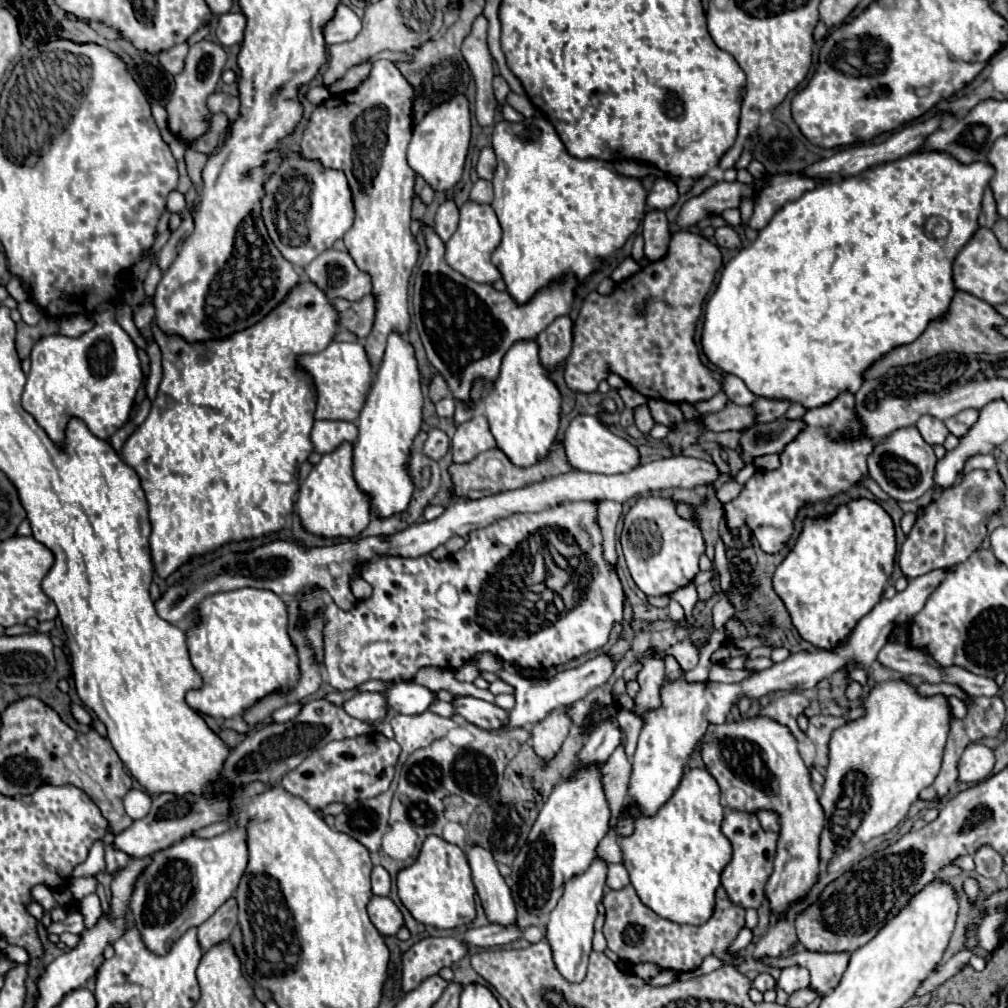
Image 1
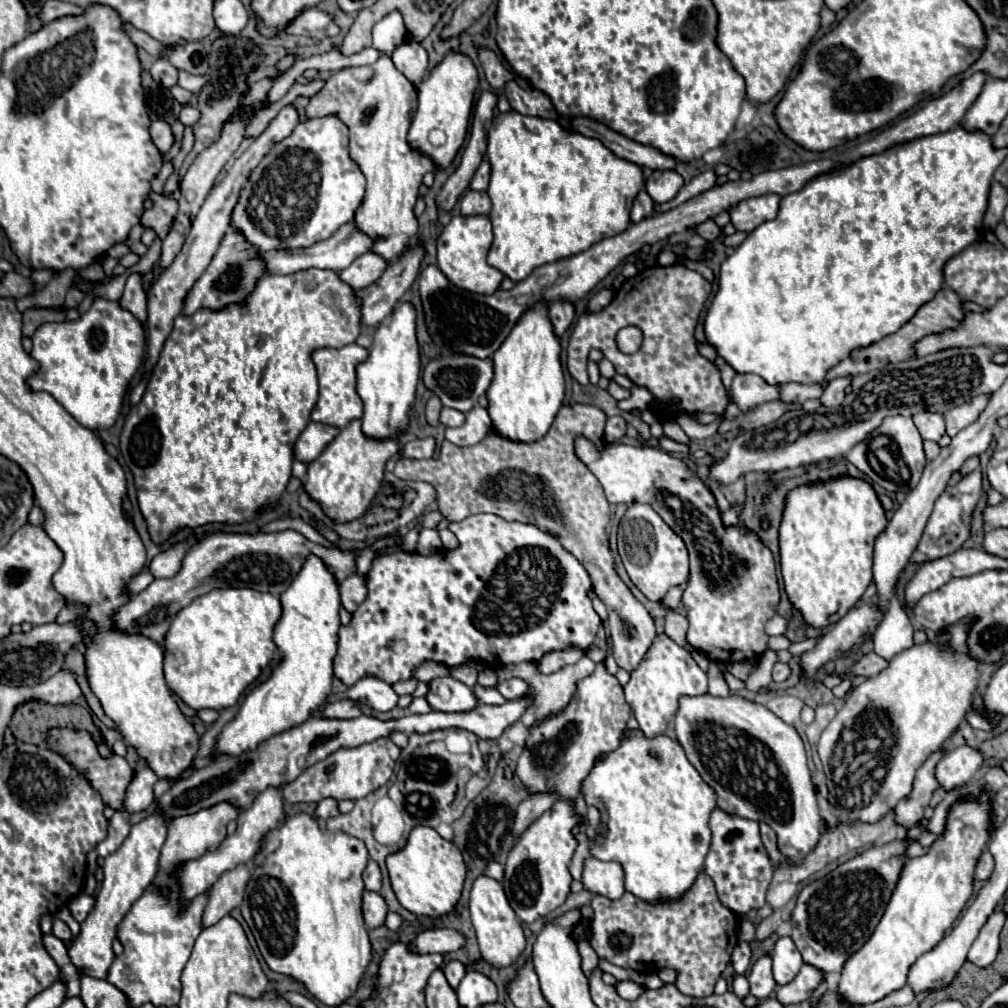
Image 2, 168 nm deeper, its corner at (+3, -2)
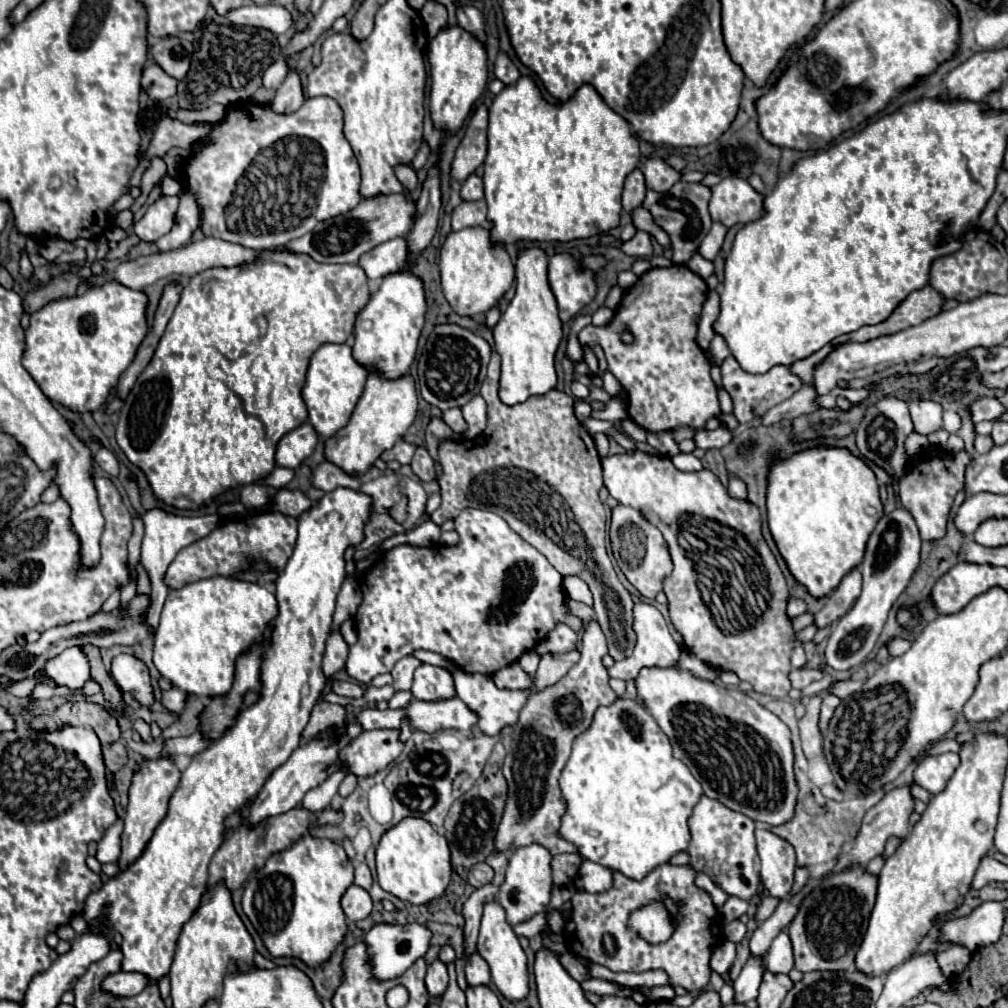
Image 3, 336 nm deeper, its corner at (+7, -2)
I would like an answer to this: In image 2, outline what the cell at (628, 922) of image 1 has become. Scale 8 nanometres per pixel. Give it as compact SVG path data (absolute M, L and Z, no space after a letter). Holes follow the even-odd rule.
M699 872L693 886L677 900L645 902L631 892L619 900L595 896L591 900L591 946L599 958L621 968L633 968L641 974L673 968L677 972L675 986L685 996L705 998L713 994L713 986L725 966L731 962L731 952L737 942L737 916L725 908L713 888L713 880ZM595 928L595 942L593 942Z

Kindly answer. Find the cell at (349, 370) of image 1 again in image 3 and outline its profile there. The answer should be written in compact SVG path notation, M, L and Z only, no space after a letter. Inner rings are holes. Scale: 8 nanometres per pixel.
M323 344L313 356L307 370L307 382L303 388L303 400L309 410L309 422L313 428L323 436L333 436L337 430L341 430L355 408L355 404L361 398L361 392L365 390L367 370L361 368L353 356L351 348L347 344Z

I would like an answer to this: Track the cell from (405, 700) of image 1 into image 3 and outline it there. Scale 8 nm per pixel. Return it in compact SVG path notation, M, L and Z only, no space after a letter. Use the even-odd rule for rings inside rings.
M333 680L331 682L331 690L339 696L347 696L347 698L361 698L365 694L365 688L359 686L359 684L353 684L353 682L339 682L339 680Z

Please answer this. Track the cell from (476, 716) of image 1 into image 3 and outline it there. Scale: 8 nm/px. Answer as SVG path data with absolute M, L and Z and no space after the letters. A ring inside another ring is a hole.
M421 664L415 670L415 680L411 688L413 696L423 702L437 702L437 700L449 700L455 694L453 688L453 676L449 670L431 666L431 664Z

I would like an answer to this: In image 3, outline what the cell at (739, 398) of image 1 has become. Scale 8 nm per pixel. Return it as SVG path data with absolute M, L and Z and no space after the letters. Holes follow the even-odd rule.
M731 356L723 362L721 376L723 376L725 390L729 392L729 396L733 400L733 414L741 424L751 422L753 418L761 418L769 408L787 400L789 396L793 396L793 392L797 392L801 388L801 380L797 376L793 376L787 366L775 366L767 374L749 374Z

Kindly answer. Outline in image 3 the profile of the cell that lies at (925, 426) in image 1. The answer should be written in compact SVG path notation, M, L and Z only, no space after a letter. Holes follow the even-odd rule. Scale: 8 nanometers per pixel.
M919 400L919 402L909 402L909 412L913 418L913 426L917 434L929 436L931 432L941 428L941 406L931 402L931 400Z

